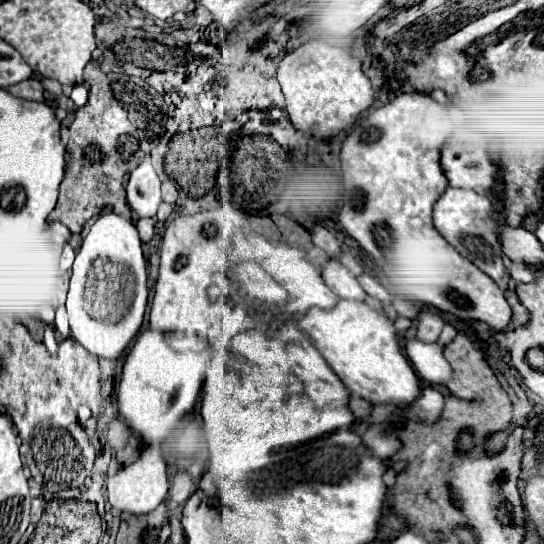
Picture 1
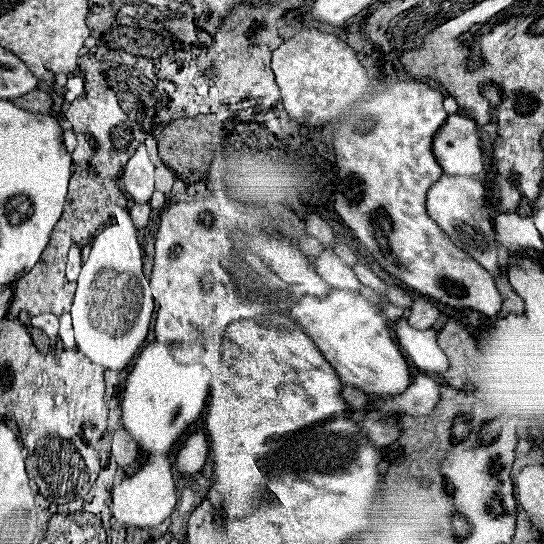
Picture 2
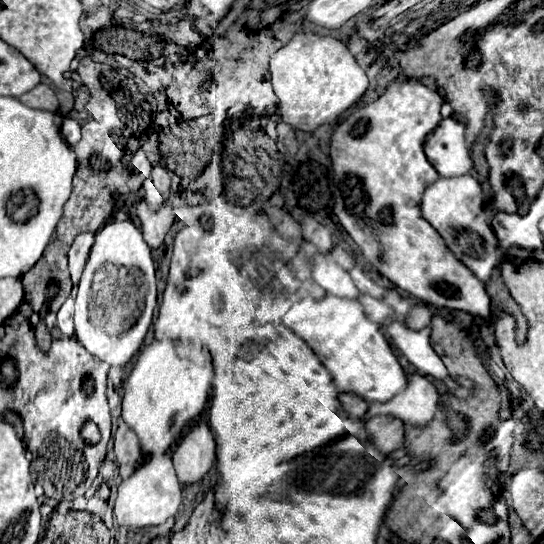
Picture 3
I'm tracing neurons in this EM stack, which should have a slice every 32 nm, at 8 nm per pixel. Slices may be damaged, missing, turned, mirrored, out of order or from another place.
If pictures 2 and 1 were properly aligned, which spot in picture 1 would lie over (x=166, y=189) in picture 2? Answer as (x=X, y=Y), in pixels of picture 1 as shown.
(x=171, y=200)

